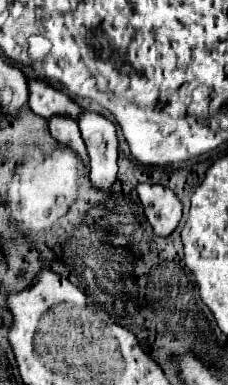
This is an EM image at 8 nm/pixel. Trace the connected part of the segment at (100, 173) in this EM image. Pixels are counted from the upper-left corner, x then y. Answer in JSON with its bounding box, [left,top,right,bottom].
[78,111,118,193]

